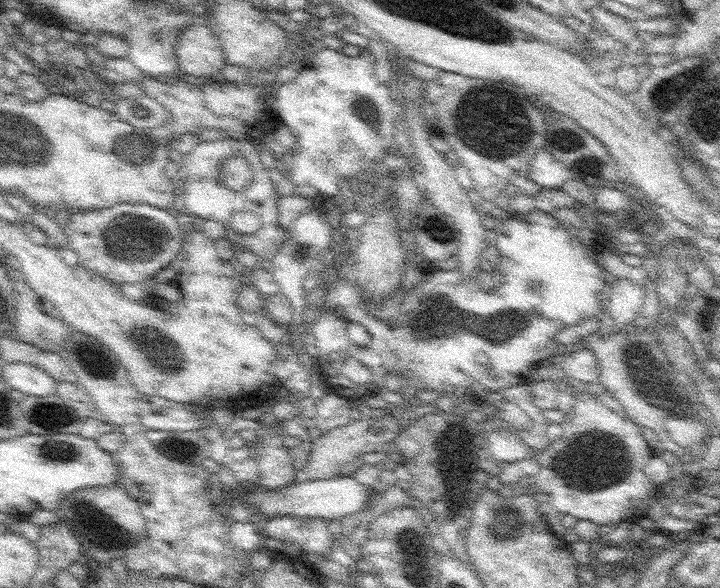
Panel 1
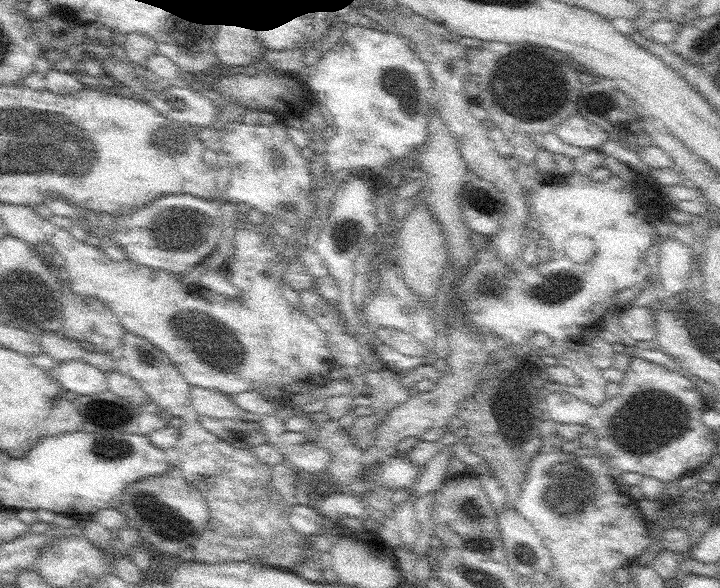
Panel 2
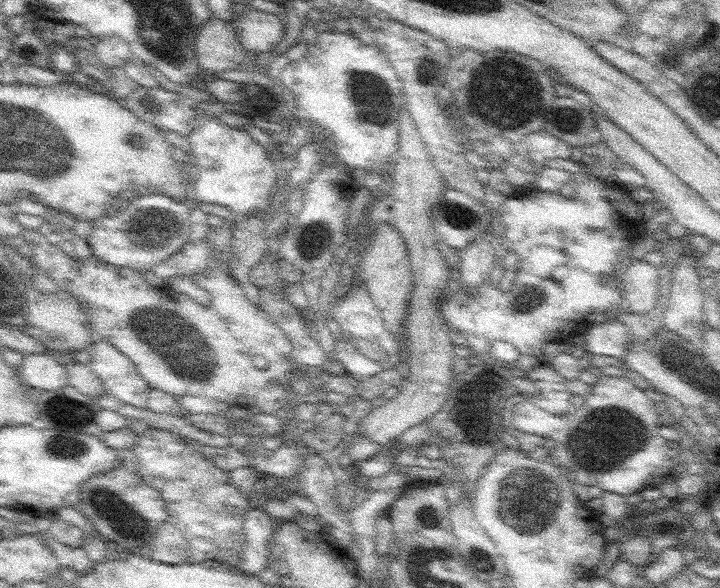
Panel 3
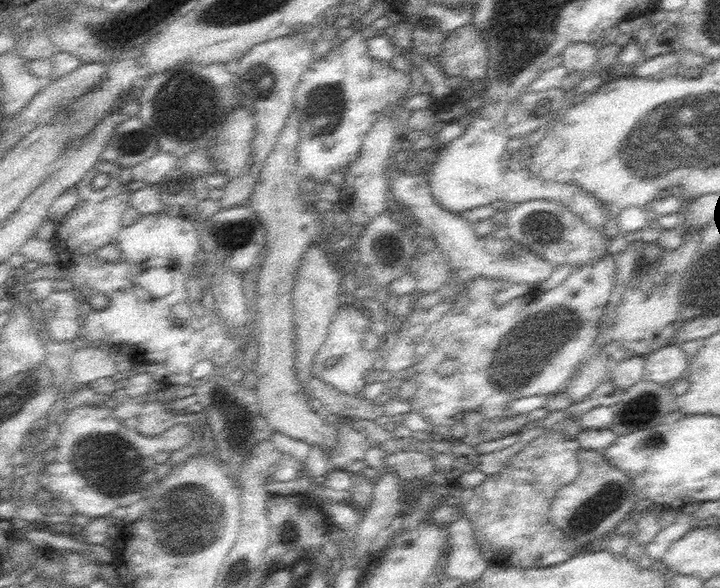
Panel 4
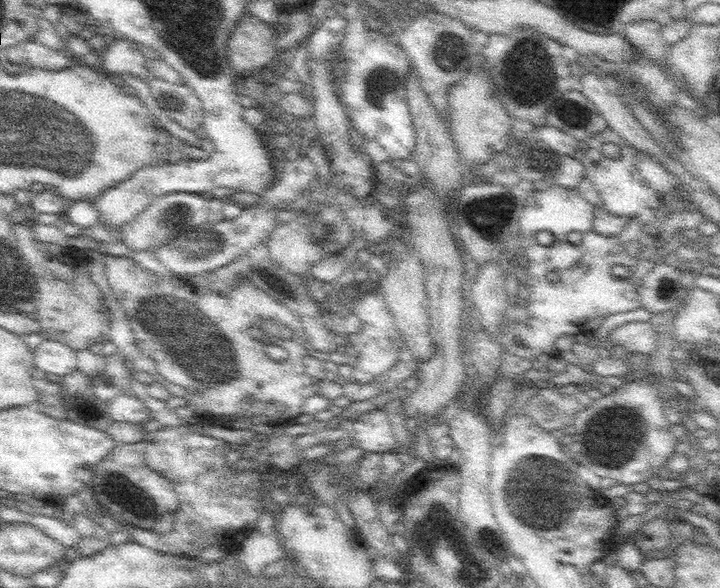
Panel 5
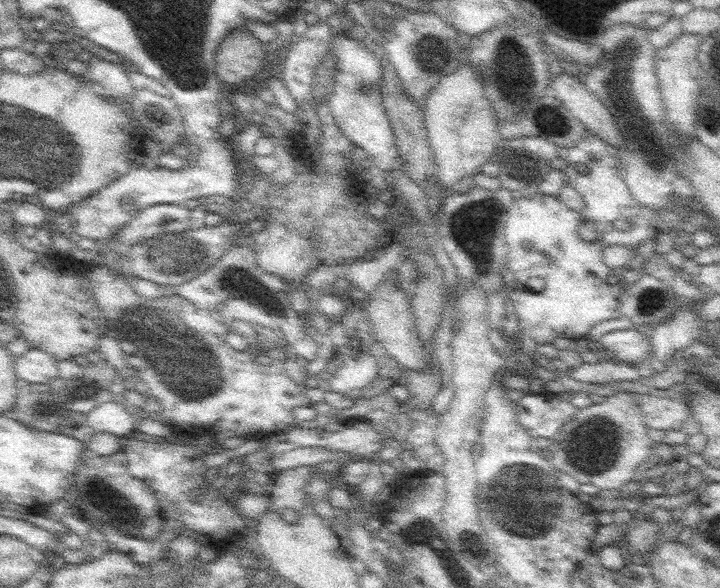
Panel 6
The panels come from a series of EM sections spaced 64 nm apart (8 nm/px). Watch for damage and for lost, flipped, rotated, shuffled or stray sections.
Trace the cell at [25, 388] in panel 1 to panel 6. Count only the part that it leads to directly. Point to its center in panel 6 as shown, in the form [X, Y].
[37, 367]

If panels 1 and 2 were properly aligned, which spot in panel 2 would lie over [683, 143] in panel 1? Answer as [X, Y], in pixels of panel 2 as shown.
[718, 95]

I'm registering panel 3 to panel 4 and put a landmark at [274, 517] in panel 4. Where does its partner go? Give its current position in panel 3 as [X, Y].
[439, 502]

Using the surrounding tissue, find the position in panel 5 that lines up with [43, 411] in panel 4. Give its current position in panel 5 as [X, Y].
[680, 378]

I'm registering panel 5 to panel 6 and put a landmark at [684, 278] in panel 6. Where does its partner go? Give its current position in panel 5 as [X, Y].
[701, 271]

